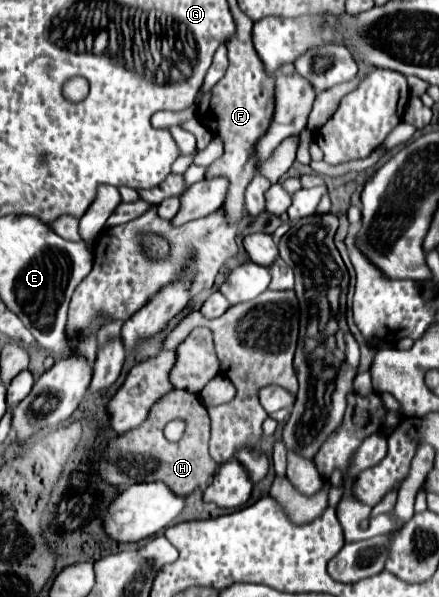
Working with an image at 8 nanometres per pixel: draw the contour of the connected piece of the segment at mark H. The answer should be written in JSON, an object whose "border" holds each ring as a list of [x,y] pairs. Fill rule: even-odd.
{"border":[[[175,389],[175,393],[165,397],[165,401],[153,409],[149,421],[145,421],[141,429],[133,429],[133,433],[125,433],[107,445],[99,473],[105,481],[121,489],[137,481],[165,481],[165,485],[169,485],[177,495],[187,497],[195,489],[205,489],[217,471],[217,463],[209,455],[209,435],[211,427],[205,405],[201,405],[197,395],[185,389]],[[171,419],[187,421],[185,435],[177,443],[169,443],[163,437],[163,427]]]}

